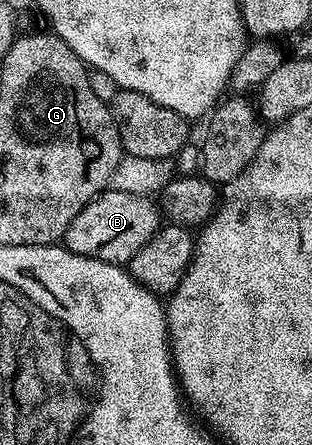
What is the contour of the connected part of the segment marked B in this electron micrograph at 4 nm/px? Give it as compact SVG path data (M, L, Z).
M108 188L98 194L69 224L65 235L65 245L68 250L81 256L89 256L97 260L105 260L116 264L130 263L143 245L155 235L161 226L161 210L155 206L150 197L145 194L121 192Z

